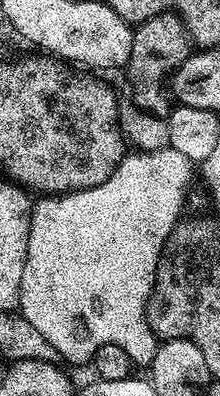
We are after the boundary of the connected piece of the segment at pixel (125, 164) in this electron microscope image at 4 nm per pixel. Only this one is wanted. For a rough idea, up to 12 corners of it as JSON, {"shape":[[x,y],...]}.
{"shape":[[130,151],[30,211],[18,309],[63,362],[150,367],[192,162]]}

